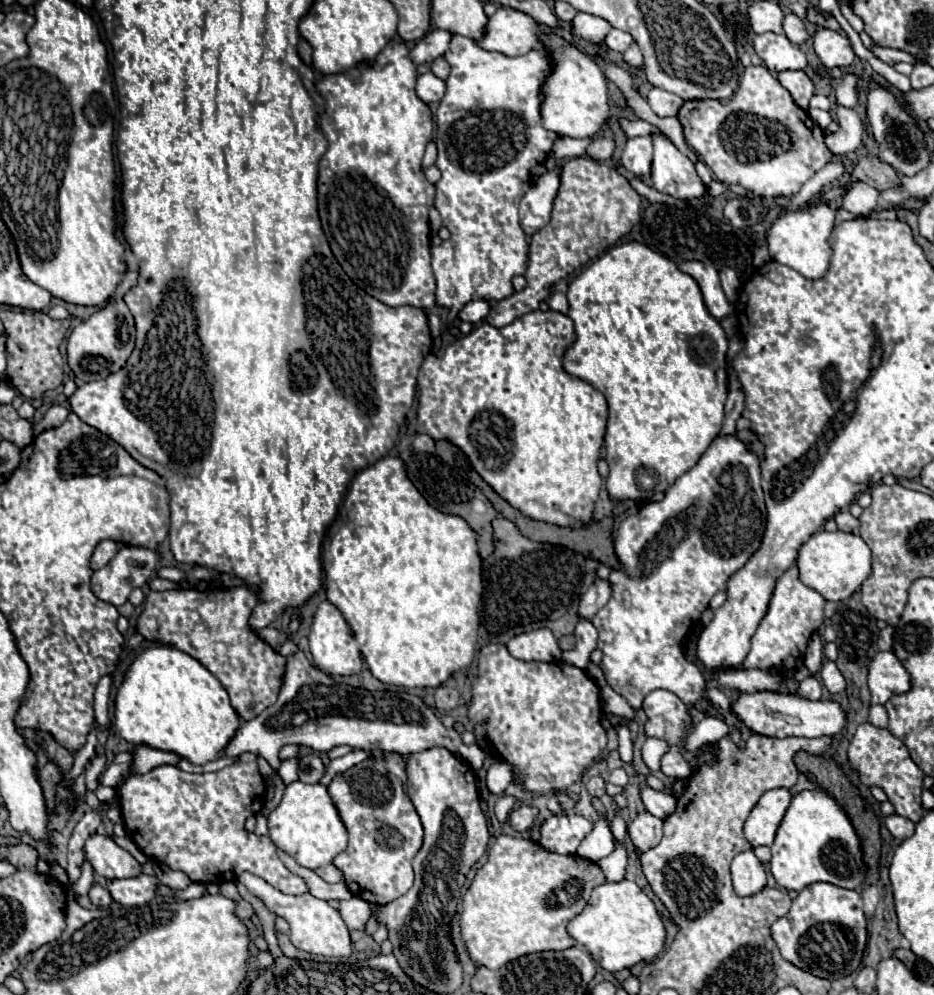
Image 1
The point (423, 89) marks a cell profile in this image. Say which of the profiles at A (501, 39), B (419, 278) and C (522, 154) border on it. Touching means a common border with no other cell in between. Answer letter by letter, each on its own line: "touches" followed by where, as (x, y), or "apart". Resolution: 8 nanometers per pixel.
A: apart
B: touches (417, 93)
C: touches (444, 93)

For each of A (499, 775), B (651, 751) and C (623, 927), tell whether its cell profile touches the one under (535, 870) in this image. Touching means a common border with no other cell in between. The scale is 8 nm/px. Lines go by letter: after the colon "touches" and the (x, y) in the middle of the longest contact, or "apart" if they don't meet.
A: apart
B: apart
C: touches (579, 913)

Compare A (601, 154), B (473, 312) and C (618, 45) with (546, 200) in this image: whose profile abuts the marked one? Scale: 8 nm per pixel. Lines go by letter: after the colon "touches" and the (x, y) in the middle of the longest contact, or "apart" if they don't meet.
A: apart
B: apart
C: apart

